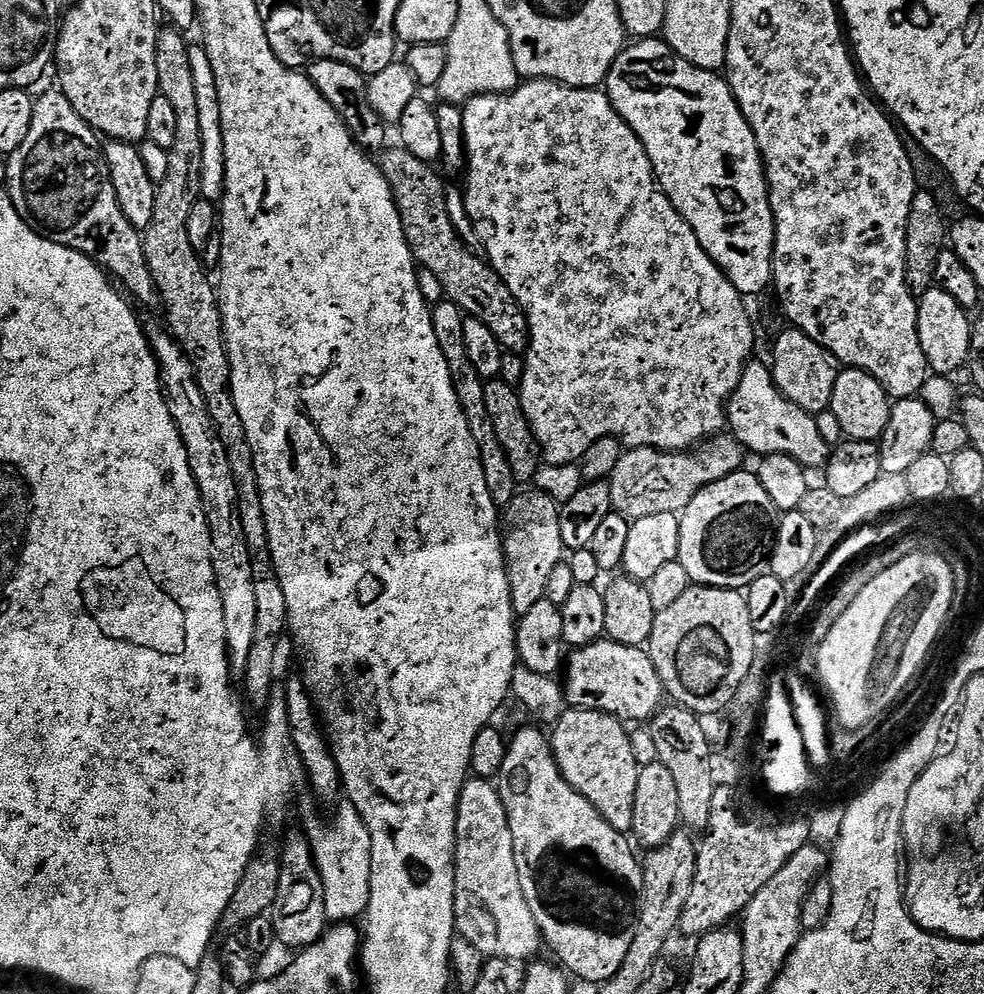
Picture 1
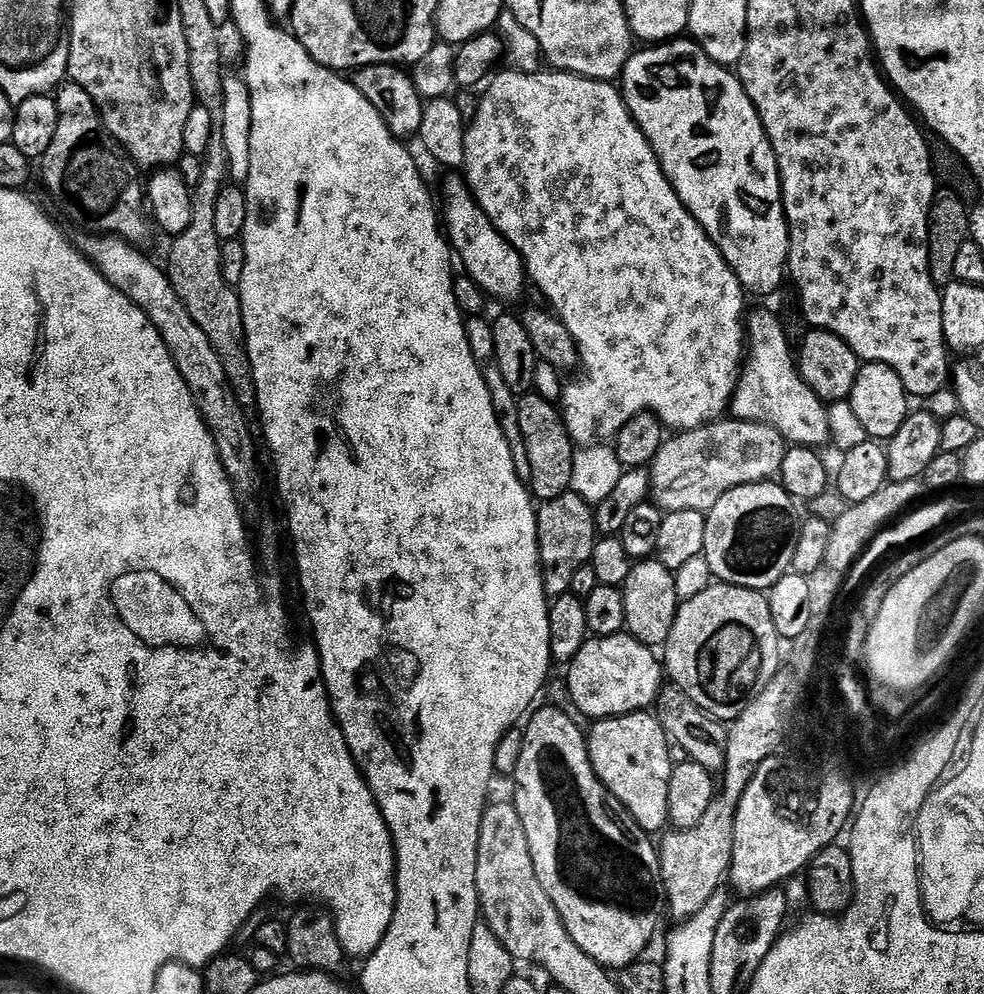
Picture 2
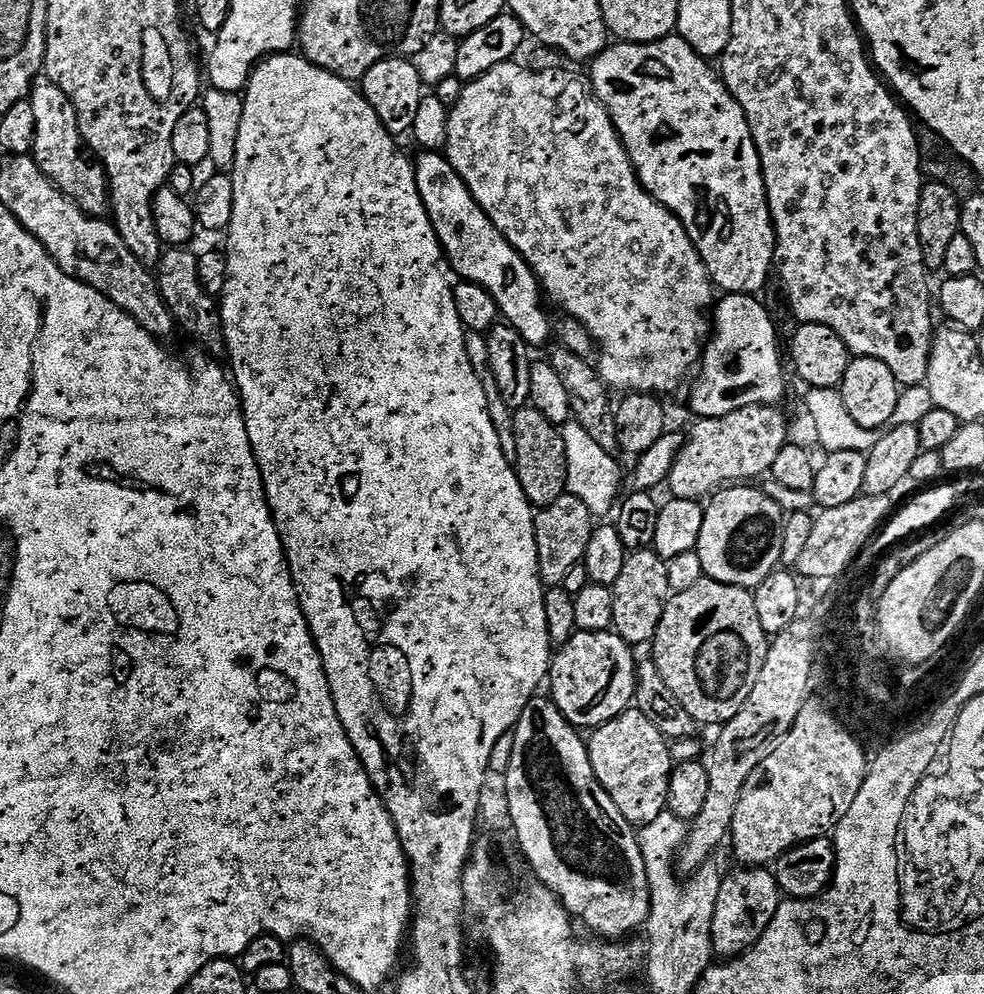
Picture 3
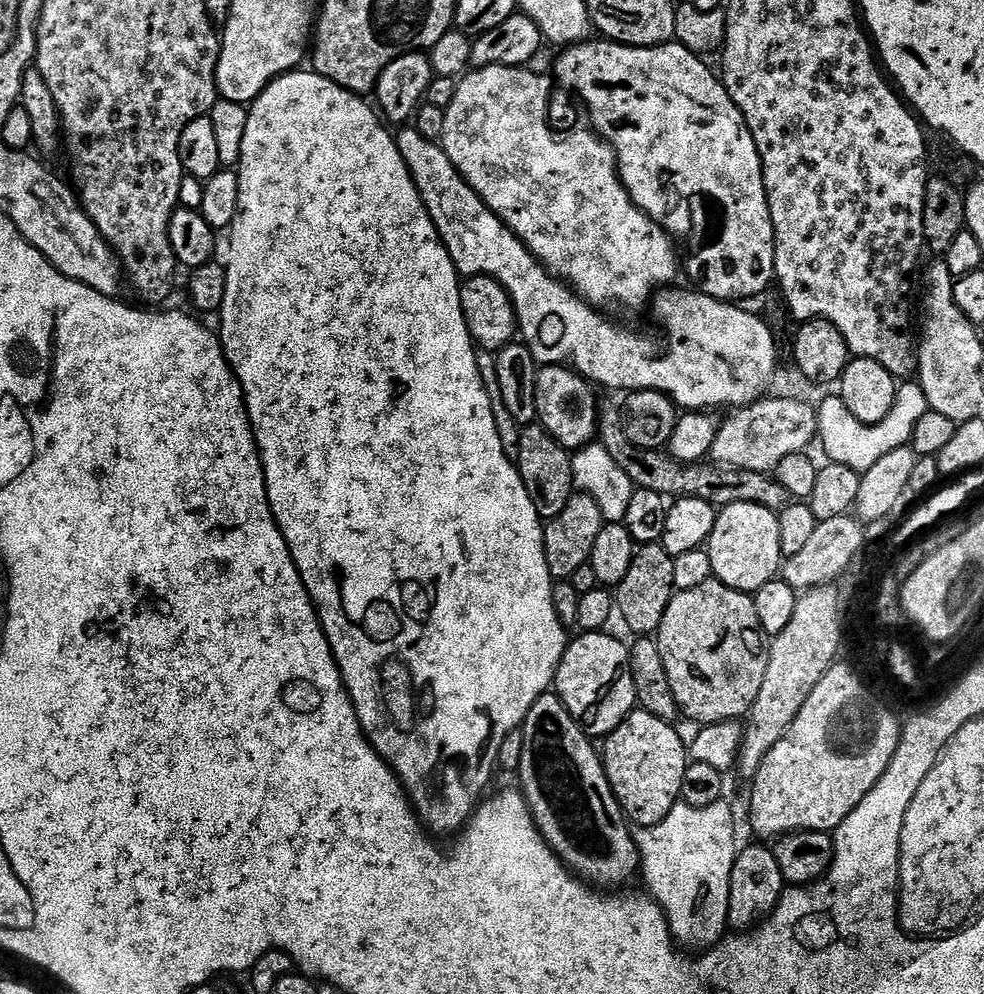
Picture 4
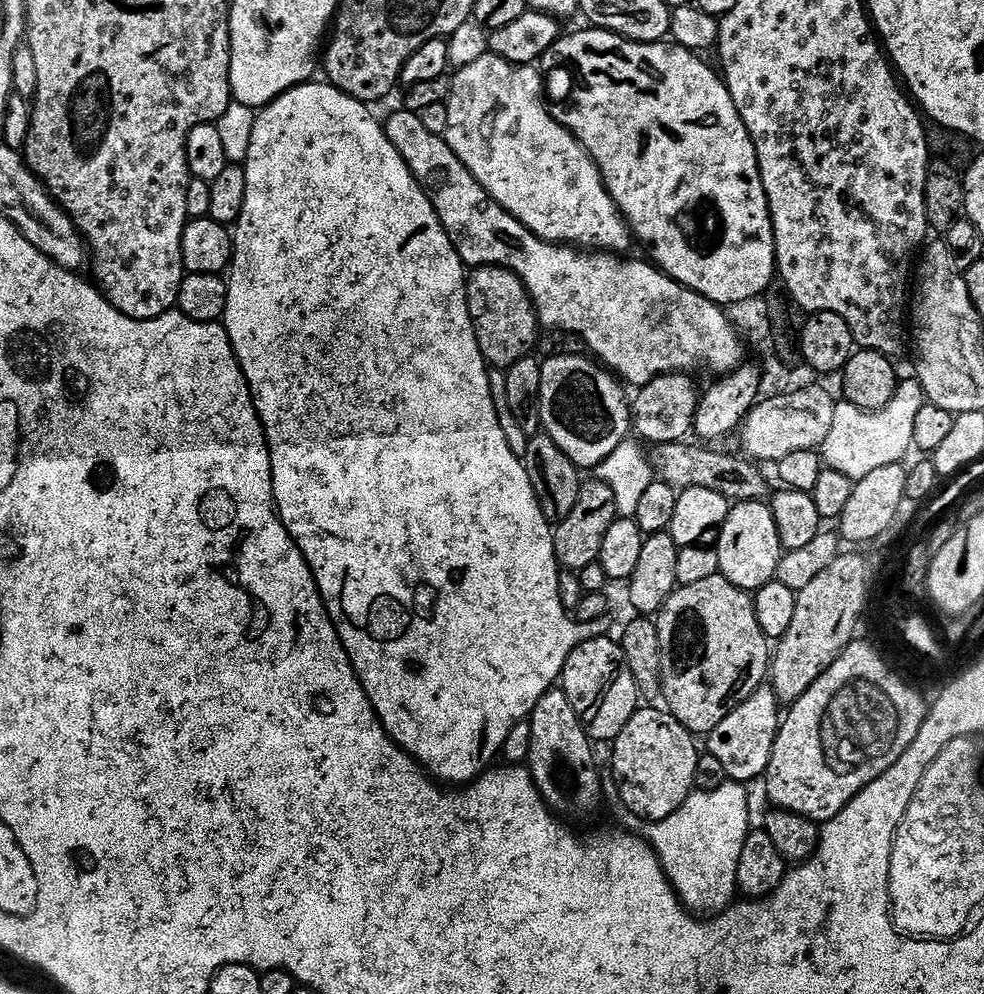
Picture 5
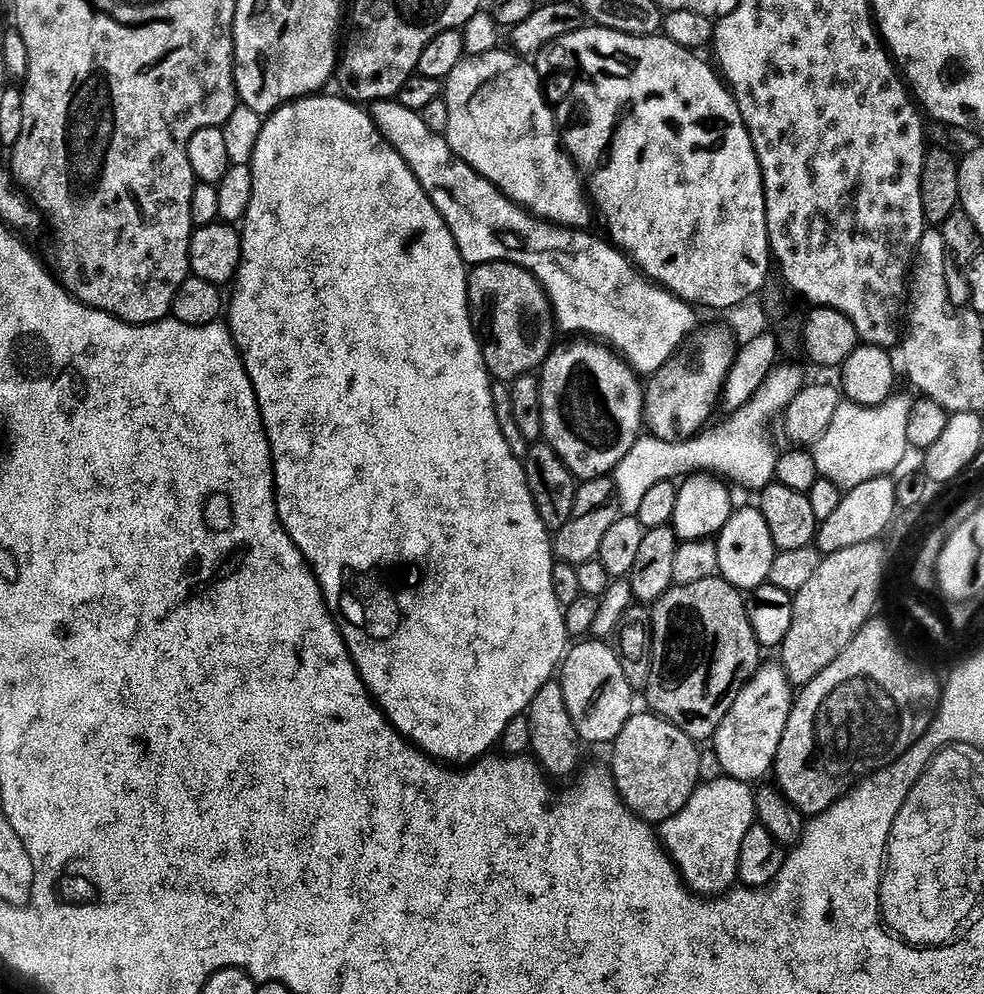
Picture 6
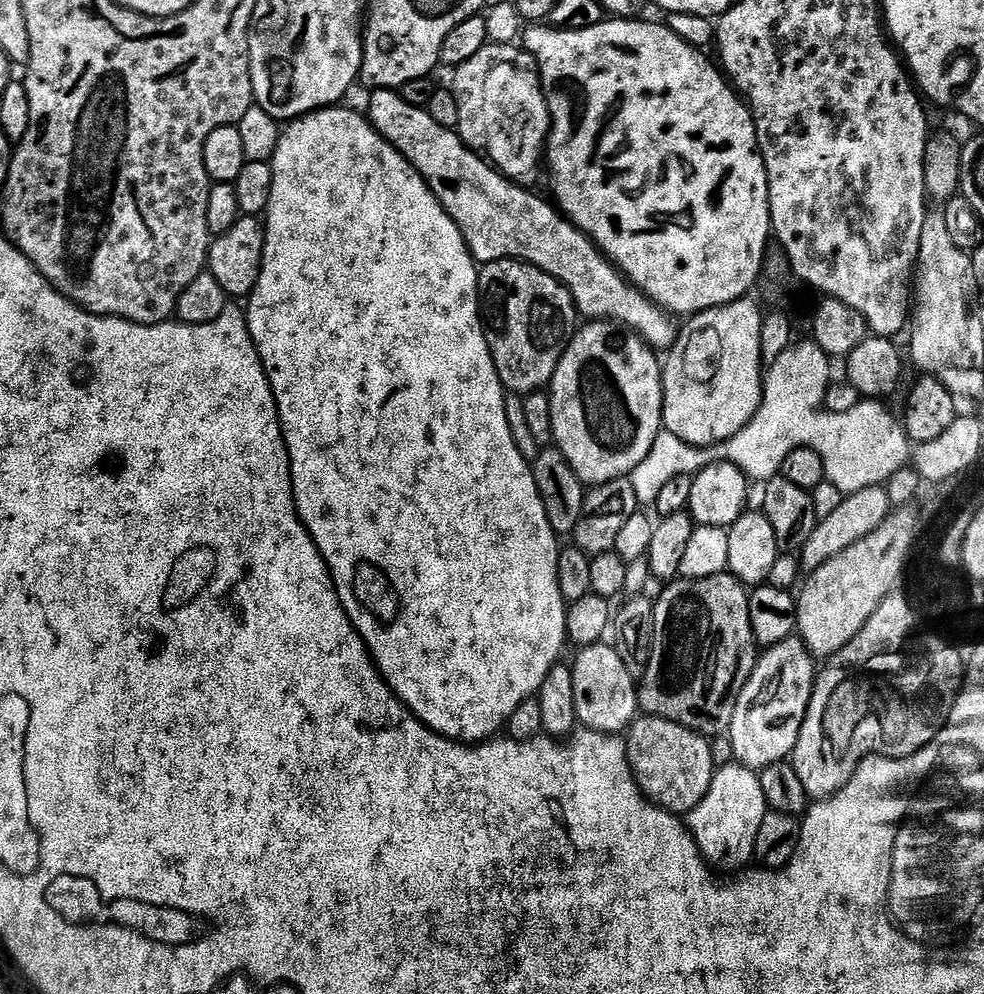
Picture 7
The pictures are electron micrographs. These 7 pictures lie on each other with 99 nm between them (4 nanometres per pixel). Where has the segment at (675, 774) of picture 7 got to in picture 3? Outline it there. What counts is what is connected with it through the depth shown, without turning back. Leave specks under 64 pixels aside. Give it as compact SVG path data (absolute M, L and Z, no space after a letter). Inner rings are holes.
M635 710L623 712L618 718L595 729L587 737L586 743L590 754L590 766L594 766L598 782L602 782L606 794L610 794L610 798L614 798L614 806L618 806L618 810L622 810L622 814L631 824L634 826L650 824L665 812L668 808L668 791L674 767L672 749L669 741L658 730L658 726L654 726L654 722L650 722L650 718L646 718L646 714Z

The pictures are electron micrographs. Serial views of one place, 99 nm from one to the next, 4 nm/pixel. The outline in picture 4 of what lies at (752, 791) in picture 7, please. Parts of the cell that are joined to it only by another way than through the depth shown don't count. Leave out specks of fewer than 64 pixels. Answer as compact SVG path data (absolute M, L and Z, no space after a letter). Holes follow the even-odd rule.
M683 800L676 802L670 814L652 827L637 825L632 831L636 849L639 850L641 877L648 886L647 893L660 906L667 918L669 932L684 948L706 950L720 942L727 933L729 922L730 886L738 845L734 816L726 800L706 807L690 806Z

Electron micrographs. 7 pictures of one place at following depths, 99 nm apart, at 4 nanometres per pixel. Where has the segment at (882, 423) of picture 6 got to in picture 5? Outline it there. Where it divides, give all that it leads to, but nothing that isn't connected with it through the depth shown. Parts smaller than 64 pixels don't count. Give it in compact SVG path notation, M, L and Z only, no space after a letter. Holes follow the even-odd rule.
M912 376L908 380L901 379L897 383L892 400L879 411L865 411L848 401L837 401L833 425L820 447L820 455L825 467L832 469L832 448L840 448L840 468L835 471L844 474L853 483L866 478L867 474L870 474L873 470L878 470L879 467L899 464L905 461L908 452L911 453L913 449L914 419L924 403L927 403L927 396L922 390L919 380Z

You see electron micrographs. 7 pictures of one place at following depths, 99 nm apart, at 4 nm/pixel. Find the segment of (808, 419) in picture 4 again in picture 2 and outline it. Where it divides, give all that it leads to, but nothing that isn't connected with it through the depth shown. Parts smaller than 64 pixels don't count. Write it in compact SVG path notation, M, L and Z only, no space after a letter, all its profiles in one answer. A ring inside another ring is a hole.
M721 418L711 424L703 424L700 428L695 428L689 432L681 432L673 435L671 438L673 440L665 439L663 443L661 443L660 449L657 450L656 456L653 457L650 465L650 500L656 508L663 510L665 513L676 511L698 511L703 514L707 513L709 508L716 505L716 497L720 496L723 492L729 492L730 490L734 490L743 484L758 484L767 481L769 478L775 477L777 475L777 469L780 466L780 460L783 458L786 451L786 444L780 433L775 432L772 428L769 428L767 424L755 424L753 420Z

